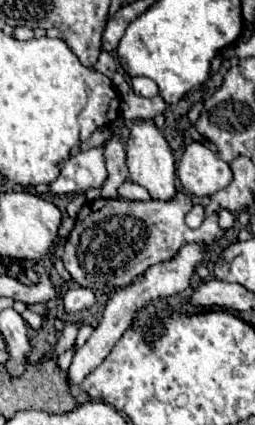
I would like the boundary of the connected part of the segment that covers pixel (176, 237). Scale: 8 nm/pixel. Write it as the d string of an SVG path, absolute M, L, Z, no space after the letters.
M177 192L177 196L171 200L129 202L101 198L87 202L79 212L73 230L69 232L63 250L63 264L73 280L83 288L125 288L149 266L173 258L183 244L215 244L215 240L223 236L217 214L207 216L201 228L189 228L185 224L185 214L191 210L191 206L191 198L183 192Z

